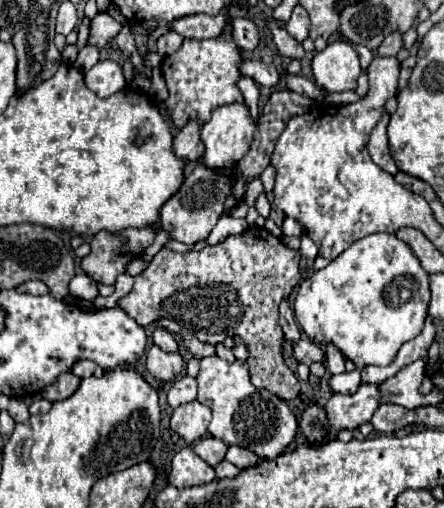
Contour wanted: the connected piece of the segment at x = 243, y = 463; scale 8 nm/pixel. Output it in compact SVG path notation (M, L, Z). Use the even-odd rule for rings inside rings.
M228 446L226 460L238 468L248 468L248 466L254 466L260 462L260 458L254 452L250 452L248 448L238 448L238 446Z

